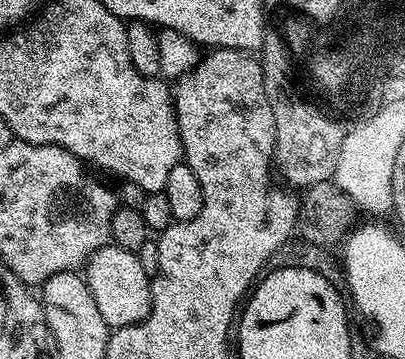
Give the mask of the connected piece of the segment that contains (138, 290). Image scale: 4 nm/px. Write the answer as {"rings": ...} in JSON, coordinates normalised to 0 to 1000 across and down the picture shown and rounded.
{"rings":[[[274,674],[262,688],[237,696],[207,747],[212,791],[237,830],[237,855],[247,861],[247,886],[279,919],[314,914],[360,891],[370,880],[375,830],[370,827],[373,772],[356,763],[338,702],[319,702]]]}

